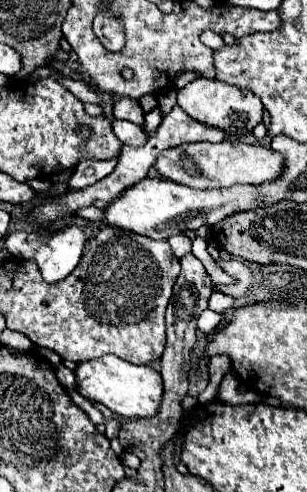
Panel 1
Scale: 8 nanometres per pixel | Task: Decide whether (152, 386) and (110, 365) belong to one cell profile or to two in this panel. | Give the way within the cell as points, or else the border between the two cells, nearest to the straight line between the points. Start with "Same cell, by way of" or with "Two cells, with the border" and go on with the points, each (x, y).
Same cell, by way of (144, 386)

